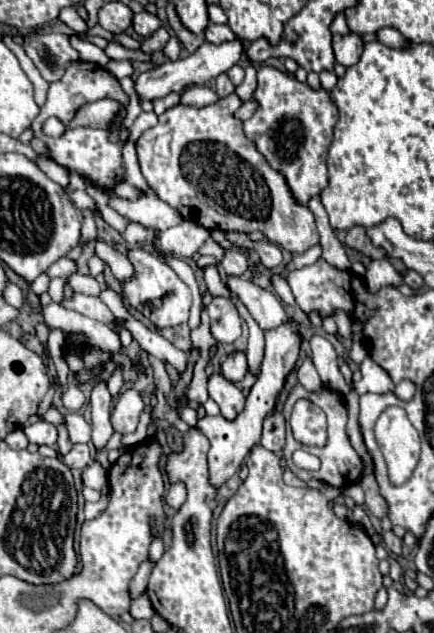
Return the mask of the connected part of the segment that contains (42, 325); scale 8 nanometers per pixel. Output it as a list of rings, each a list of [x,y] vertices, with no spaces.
[[[38,322],[38,324],[34,326],[34,330],[36,330],[36,338],[40,340],[40,344],[42,344],[42,348],[44,348],[44,354],[48,356],[48,364],[52,364],[52,358],[50,358],[50,354],[48,354],[48,350],[46,350],[46,346],[48,346],[48,334],[50,334],[50,326],[48,326],[46,322]]]

